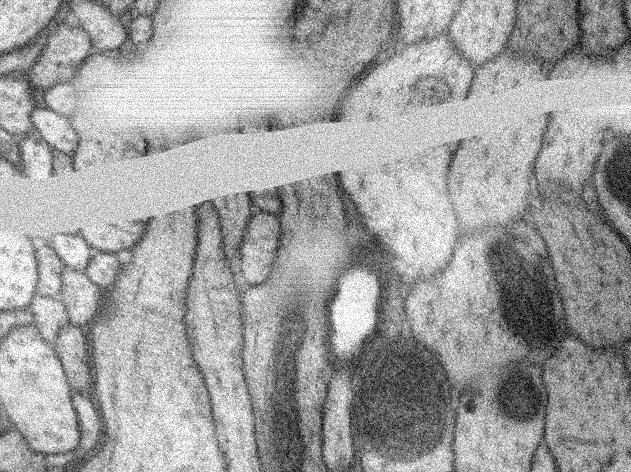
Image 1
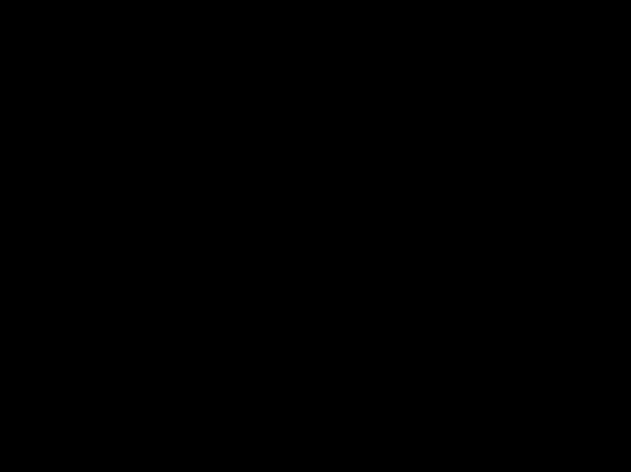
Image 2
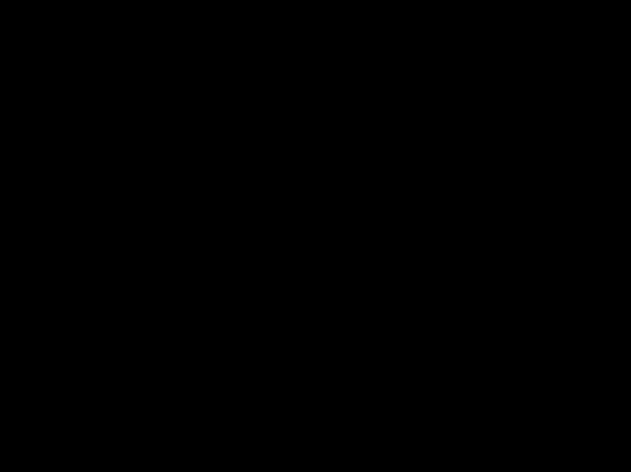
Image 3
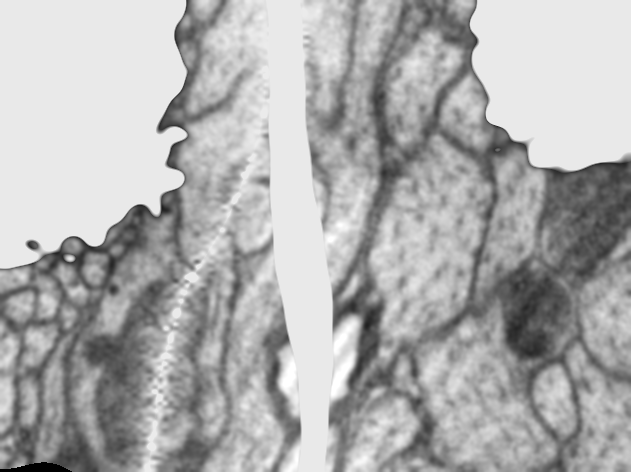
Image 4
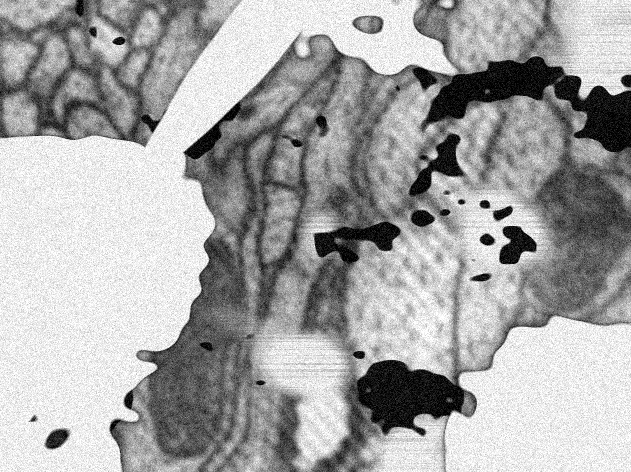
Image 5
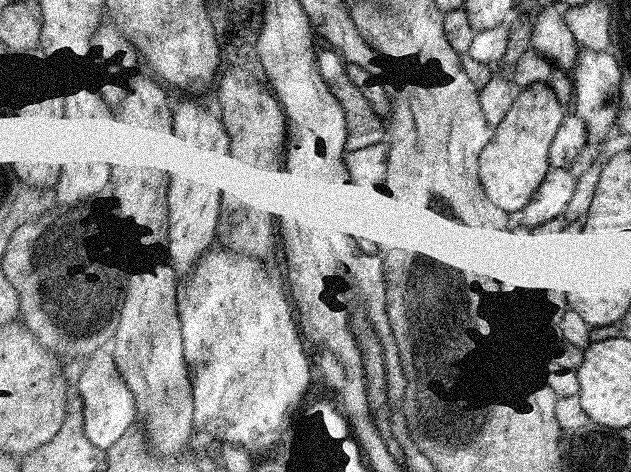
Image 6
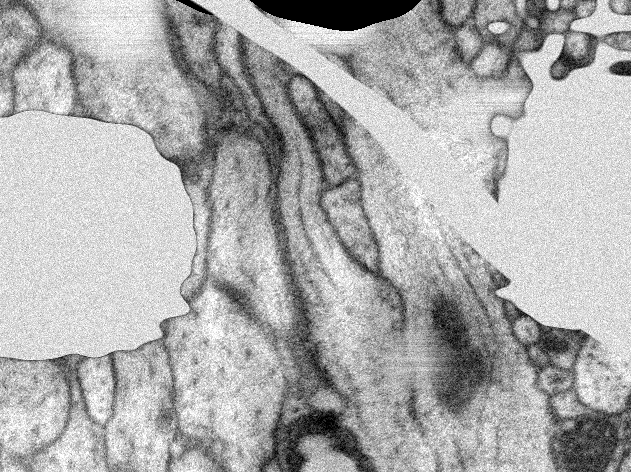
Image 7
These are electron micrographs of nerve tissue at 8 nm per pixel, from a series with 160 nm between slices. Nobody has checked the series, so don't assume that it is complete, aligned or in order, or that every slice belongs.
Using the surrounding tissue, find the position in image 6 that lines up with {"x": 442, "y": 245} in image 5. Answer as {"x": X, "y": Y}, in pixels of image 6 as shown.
{"x": 192, "y": 261}

